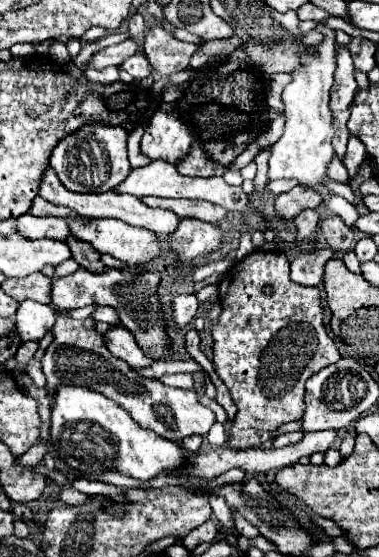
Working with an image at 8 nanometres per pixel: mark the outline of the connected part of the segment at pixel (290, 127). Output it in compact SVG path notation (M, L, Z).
M318 25L318 33L322 33L322 41L314 45L316 55L310 53L300 53L300 67L292 71L292 81L284 87L282 91L282 103L284 103L284 133L282 137L272 145L272 157L268 177L270 179L298 179L300 185L308 185L316 191L322 193L326 211L330 215L342 217L346 225L354 225L356 219L360 217L356 207L350 205L346 199L334 195L328 191L326 185L320 183L322 177L326 177L326 165L330 163L330 157L334 155L334 147L330 143L334 129L332 129L332 113L328 107L328 97L330 97L330 87L334 83L334 71L336 71L336 31Z

